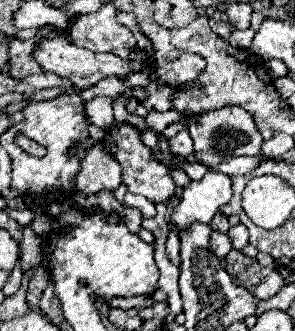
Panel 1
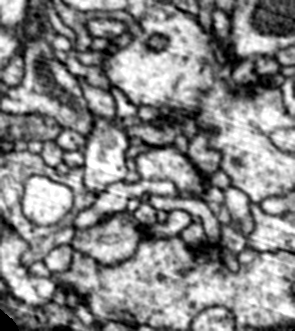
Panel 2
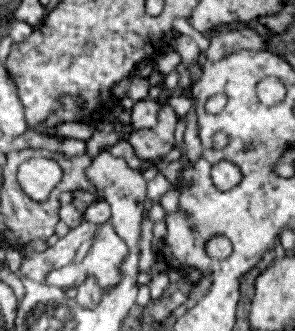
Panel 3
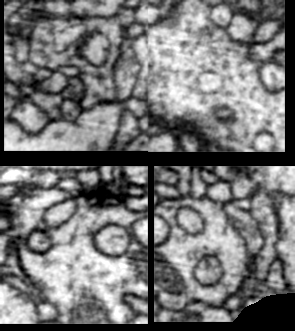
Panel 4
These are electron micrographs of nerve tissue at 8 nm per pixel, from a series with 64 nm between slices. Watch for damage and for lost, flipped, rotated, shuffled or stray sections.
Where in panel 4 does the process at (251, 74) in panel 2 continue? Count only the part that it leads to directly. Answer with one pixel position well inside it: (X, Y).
(138, 306)

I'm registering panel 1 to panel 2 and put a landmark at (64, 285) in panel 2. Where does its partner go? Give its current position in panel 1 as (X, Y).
(289, 115)

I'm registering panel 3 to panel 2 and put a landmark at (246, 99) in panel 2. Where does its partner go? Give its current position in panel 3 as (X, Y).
(260, 148)

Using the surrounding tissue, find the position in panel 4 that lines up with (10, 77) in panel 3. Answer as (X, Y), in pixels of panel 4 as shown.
(174, 7)

